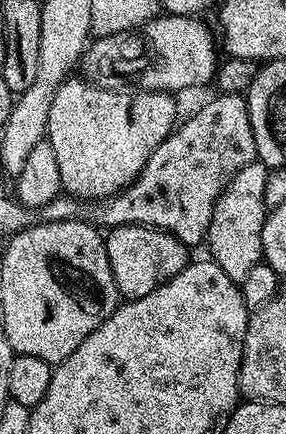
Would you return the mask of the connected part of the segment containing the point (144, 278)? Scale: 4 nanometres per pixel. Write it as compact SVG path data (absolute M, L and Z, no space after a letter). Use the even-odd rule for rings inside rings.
M117 226L106 235L105 241L109 268L123 300L149 296L153 288L173 280L173 276L184 270L189 261L188 247L169 231L159 230L156 226Z

